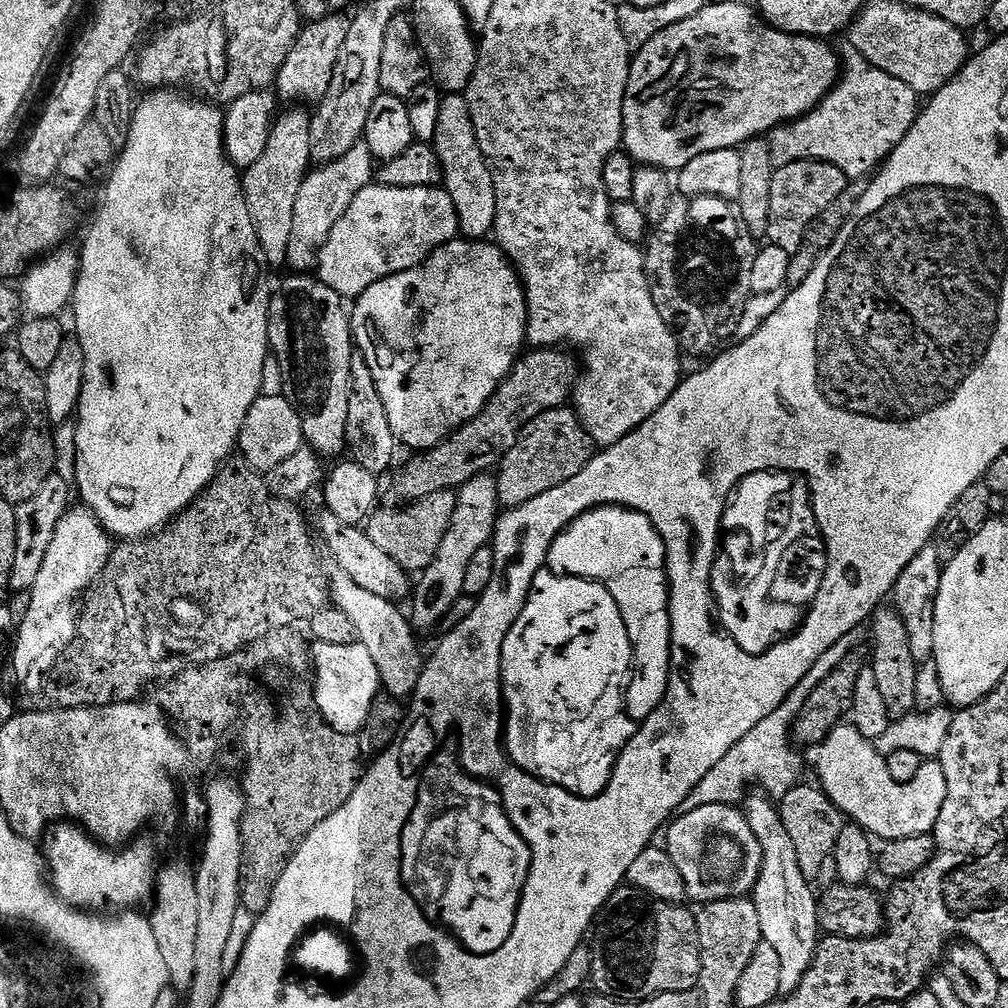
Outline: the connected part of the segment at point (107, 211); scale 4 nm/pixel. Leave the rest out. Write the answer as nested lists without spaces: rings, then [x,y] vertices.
[[[152,90],[147,93],[145,100],[141,99],[137,103],[136,111],[132,114],[132,125],[130,126],[130,138],[119,153],[118,159],[107,177],[106,185],[108,189],[104,192],[104,205],[100,208],[100,213],[96,216],[96,221],[92,224],[92,229],[88,232],[88,237],[84,240],[84,249],[79,249],[80,273],[76,275],[76,292],[72,295],[70,312],[76,315],[75,339],[80,341],[82,354],[86,354],[86,374],[82,382],[82,394],[80,395],[80,406],[76,410],[74,417],[76,426],[76,479],[75,487],[80,487],[80,496],[83,507],[90,508],[98,518],[98,522],[108,533],[109,537],[119,538],[121,541],[138,540],[146,536],[153,535],[165,526],[172,523],[181,512],[184,512],[196,501],[201,492],[212,483],[212,479],[220,471],[224,460],[231,452],[237,451],[242,434],[242,422],[246,422],[246,414],[250,412],[250,406],[261,396],[262,390],[262,370],[266,362],[270,359],[270,349],[268,346],[268,315],[274,295],[274,284],[268,281],[270,265],[266,262],[266,254],[262,254],[262,246],[258,242],[258,234],[254,230],[254,222],[250,222],[250,210],[246,206],[244,197],[244,181],[241,169],[235,168],[230,162],[230,158],[224,149],[224,112],[215,103],[203,98],[192,98],[187,100],[183,96],[185,93],[180,90]]]

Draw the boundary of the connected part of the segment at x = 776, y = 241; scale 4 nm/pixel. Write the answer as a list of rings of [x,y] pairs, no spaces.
[[[799,160],[776,169],[770,184],[770,222],[768,223],[768,244],[778,246],[789,254],[796,252],[802,244],[806,226],[813,222],[820,208],[826,210],[848,188],[849,180],[833,164],[818,160]]]

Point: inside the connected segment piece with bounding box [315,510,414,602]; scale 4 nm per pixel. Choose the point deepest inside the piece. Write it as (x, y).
(350, 547)

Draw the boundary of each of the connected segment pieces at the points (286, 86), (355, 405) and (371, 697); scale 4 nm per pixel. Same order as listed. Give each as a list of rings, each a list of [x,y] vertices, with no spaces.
[[[344,14],[305,23],[290,54],[286,54],[286,62],[282,62],[282,70],[276,75],[275,95],[292,100],[288,102],[303,102],[308,106],[319,104],[330,90],[330,78],[334,78],[334,66],[338,66],[338,54],[342,54],[342,45],[346,43],[346,34],[350,34],[351,25],[351,19]]]
[[[359,354],[353,355],[350,362],[350,415],[346,417],[344,442],[351,463],[363,466],[378,478],[383,477],[383,472],[387,473],[397,463],[398,441],[394,430],[390,430],[390,418],[386,418],[382,394],[378,394],[378,386],[374,386],[374,374],[370,374],[370,366],[366,366],[363,356]]]
[[[359,642],[350,646],[330,646],[313,643],[310,648],[310,663],[314,673],[316,705],[322,718],[334,730],[356,736],[364,728],[371,704],[381,695],[382,685],[378,666],[370,658],[370,650]]]

